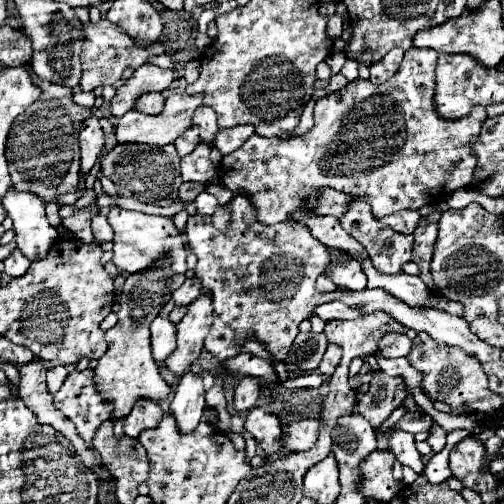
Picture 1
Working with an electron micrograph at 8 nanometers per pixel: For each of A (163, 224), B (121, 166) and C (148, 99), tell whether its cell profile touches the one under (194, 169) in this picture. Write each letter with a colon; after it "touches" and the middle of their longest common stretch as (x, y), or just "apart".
A: apart
B: touches (179, 170)
C: apart

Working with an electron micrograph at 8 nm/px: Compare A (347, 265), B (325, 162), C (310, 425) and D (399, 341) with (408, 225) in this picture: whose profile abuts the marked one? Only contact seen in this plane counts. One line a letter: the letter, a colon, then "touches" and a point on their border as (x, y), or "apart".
A: apart
B: touches (399, 210)
C: apart
D: apart

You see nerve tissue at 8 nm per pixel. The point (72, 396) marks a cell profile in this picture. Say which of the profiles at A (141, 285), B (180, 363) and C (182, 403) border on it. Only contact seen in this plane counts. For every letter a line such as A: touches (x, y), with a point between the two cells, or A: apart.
A: touches (102, 394)
B: apart
C: apart

